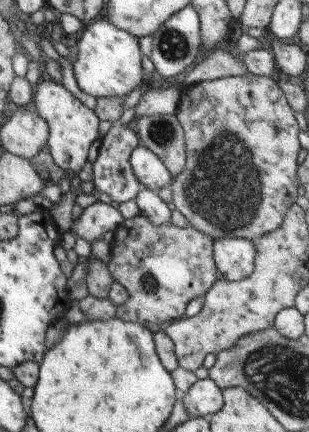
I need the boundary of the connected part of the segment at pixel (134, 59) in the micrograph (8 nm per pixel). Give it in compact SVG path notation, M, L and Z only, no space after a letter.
M105 16L89 23L77 37L72 51L73 76L86 94L99 98L122 98L132 90L146 88L142 78L142 52L138 37L120 30Z

